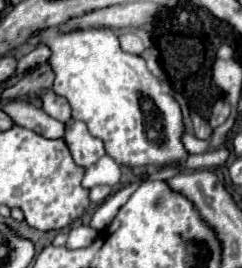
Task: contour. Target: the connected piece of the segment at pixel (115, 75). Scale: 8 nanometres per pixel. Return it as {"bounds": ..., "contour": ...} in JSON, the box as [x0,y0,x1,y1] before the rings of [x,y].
{"bounds":[38,29,188,167],"contour":[[[46,29],[38,35],[38,43],[52,49],[50,65],[56,73],[54,91],[68,99],[72,117],[86,123],[88,131],[102,139],[106,153],[126,167],[182,163],[188,151],[182,143],[184,121],[178,101],[162,91],[160,81],[148,71],[140,55],[120,49],[120,41],[112,29],[84,29],[60,33]]]}

